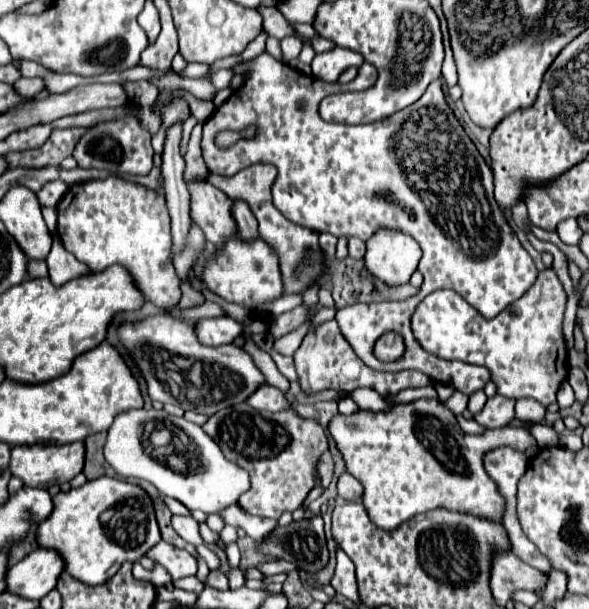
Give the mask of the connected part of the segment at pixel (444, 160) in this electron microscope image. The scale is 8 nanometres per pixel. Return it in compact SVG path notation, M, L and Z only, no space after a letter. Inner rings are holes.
M268 52L256 56L254 60L250 60L250 62L246 62L246 64L236 66L236 72L248 72L250 78L246 80L246 84L242 84L242 86L228 98L228 102L224 102L224 104L214 112L212 118L208 118L208 120L204 122L204 132L202 132L202 158L204 158L204 162L206 162L208 170L210 170L210 174L234 176L234 174L240 172L242 168L250 166L250 162L270 162L270 164L274 164L274 166L278 168L278 178L276 178L276 182L274 182L274 186L272 186L274 206L276 206L288 220L292 220L292 222L296 222L296 224L300 224L300 226L308 226L308 228L314 230L314 232L330 232L330 234L334 234L334 236L346 236L346 238L358 236L360 240L368 240L368 238L376 232L376 228L396 228L396 230L402 230L402 232L410 234L410 236L420 244L420 248L422 248L422 252L424 252L424 254L422 254L422 260L420 260L420 266L418 266L418 270L420 270L422 276L424 276L424 284L422 284L420 292L418 292L416 296L408 298L408 300L402 300L402 302L354 304L354 306L342 308L342 310L336 312L336 322L338 322L338 326L340 326L340 332L342 332L342 336L348 340L348 344L354 348L354 352L360 356L360 360L362 360L364 364L368 364L370 368L374 368L374 370L384 370L384 372L400 372L400 370L408 370L408 368L420 370L420 372L424 372L426 376L430 376L434 382L448 384L448 386L456 388L456 390L462 392L462 394L472 394L472 392L484 388L486 382L490 382L490 370L488 370L488 368L484 368L484 366L474 366L474 364L466 364L466 362L460 362L460 360L442 360L442 358L438 358L438 356L428 354L426 350L422 350L422 346L420 346L420 344L414 340L414 336L412 336L412 330L410 330L410 316L412 316L414 308L416 308L430 292L440 290L440 288L450 288L450 290L456 290L456 292L458 292L466 302L470 302L472 306L478 304L476 308L480 310L480 314L482 314L484 318L494 318L494 316L498 316L504 308L508 308L514 300L518 300L522 294L526 294L526 290L528 290L528 288L534 284L534 280L536 280L536 266L534 266L532 258L528 256L528 252L522 248L520 240L518 240L516 234L512 232L512 228L510 228L510 224L506 222L506 218L502 216L500 206L494 202L494 194L492 194L492 170L488 168L486 160L480 156L480 152L476 150L476 146L472 144L472 140L466 136L466 132L464 132L464 128L460 126L460 122L458 122L458 118L454 116L454 112L450 110L450 106L448 106L448 102L446 102L446 98L444 98L444 92L442 92L442 80L440 80L440 78L434 80L434 82L426 88L424 96L422 96L418 102L412 104L412 108L404 108L402 112L396 112L396 114L388 116L386 120L380 120L380 122L374 122L374 124L346 126L346 124L328 124L328 122L324 122L324 120L320 118L320 114L318 114L318 104L320 104L320 100L322 100L324 96L328 96L328 92L344 92L344 88L349 88L350 91L362 91L374 85L376 78L378 78L378 72L376 72L376 68L374 68L372 64L368 64L368 62L364 62L364 66L358 70L358 76L356 76L352 82L348 82L348 84L328 84L328 82L320 82L318 78L300 74L298 70L292 70L288 64L282 64L282 62L274 60ZM300 100L306 104L306 108L298 108L298 102L300 102ZM250 124L256 124L258 130L260 130L258 136L256 136L254 140L238 140L238 142L232 144L230 148L220 148L220 146L216 146L214 136L216 136L218 132L224 132L224 130L244 130L244 128L250 126ZM386 332L396 332L396 334L400 334L400 336L404 338L406 352L404 352L402 358L396 360L396 362L382 362L382 360L378 360L378 358L374 356L374 344L376 344L376 340L378 340L382 334L386 334Z

